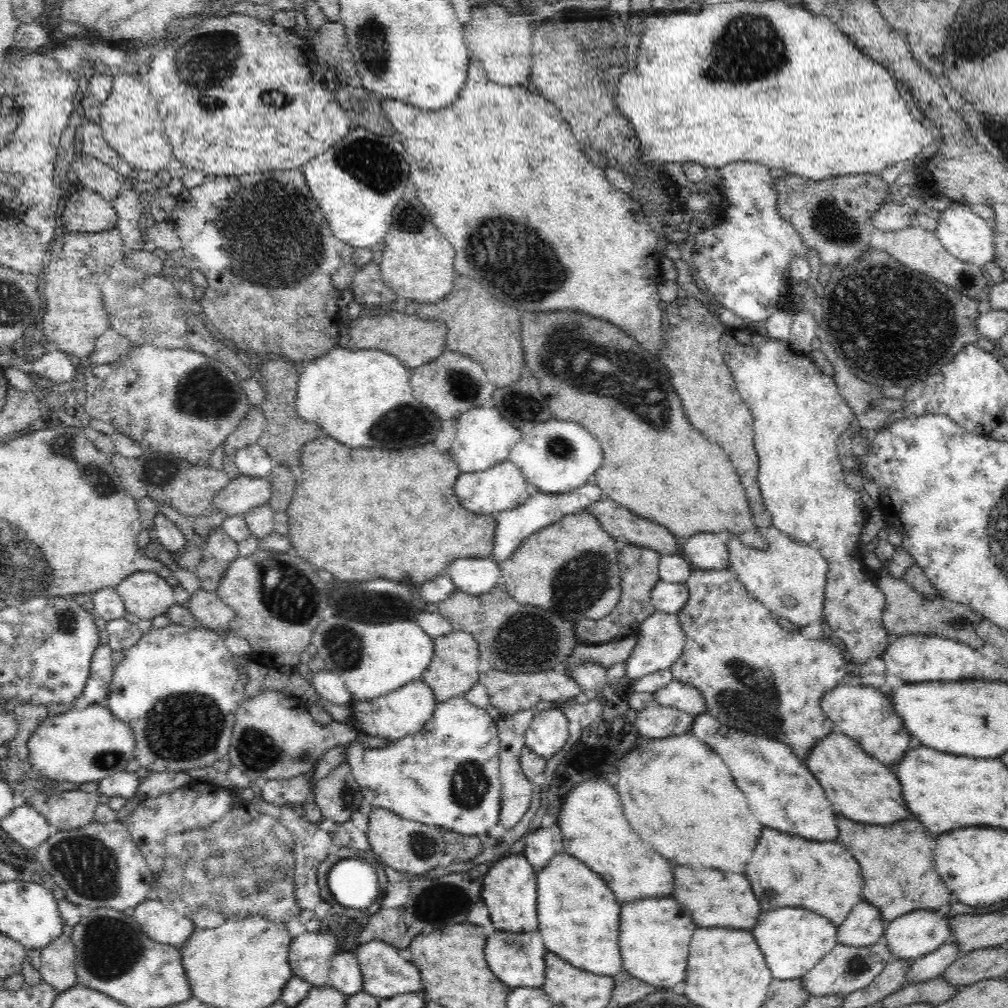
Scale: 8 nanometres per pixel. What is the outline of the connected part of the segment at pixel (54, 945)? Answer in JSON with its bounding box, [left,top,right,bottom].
[39,931,76,993]

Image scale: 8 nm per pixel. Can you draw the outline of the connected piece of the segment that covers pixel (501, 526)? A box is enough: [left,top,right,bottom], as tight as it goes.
[491,483,604,564]

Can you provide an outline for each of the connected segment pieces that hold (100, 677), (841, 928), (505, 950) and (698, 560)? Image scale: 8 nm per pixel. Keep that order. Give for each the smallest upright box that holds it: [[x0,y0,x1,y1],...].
[[72,644,115,709],[837,900,886,947],[486,931,546,988],[681,532,730,571]]

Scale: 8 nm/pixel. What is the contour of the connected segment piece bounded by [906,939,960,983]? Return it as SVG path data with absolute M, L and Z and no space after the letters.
M953 939L948 940L942 946L934 949L934 952L913 961L908 974L906 974L906 982L921 983L942 975L942 972L946 972L946 968L950 964L954 964L959 955L958 943Z

